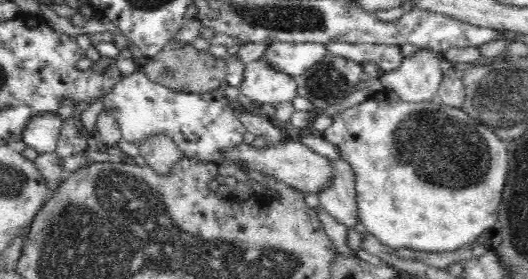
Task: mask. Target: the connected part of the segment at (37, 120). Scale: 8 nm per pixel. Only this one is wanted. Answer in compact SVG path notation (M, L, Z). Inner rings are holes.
M42 112L33 115L22 132L22 141L36 149L38 154L55 152L63 123L57 113Z

